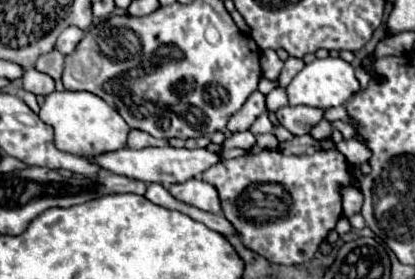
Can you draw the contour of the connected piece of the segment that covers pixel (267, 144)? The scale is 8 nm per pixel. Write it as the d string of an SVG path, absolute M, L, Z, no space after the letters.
M273 133L257 135L257 143L250 151L250 155L257 154L263 149L277 149L279 142Z

